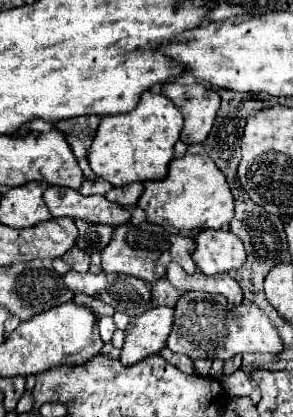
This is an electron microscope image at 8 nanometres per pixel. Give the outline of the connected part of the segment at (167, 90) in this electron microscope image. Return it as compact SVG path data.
M180 82L162 84L162 94L166 94L184 116L180 140L188 144L204 142L216 118L220 96L212 88L206 88L204 84L180 84Z

